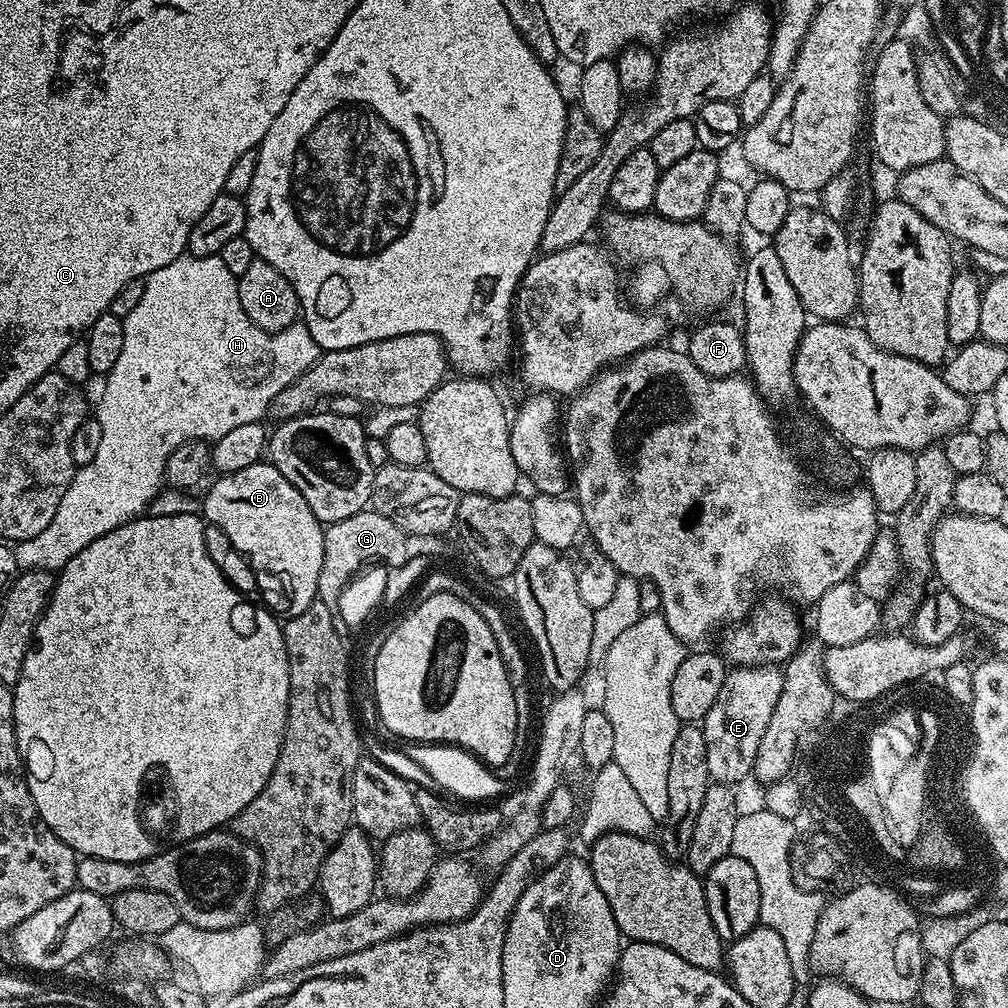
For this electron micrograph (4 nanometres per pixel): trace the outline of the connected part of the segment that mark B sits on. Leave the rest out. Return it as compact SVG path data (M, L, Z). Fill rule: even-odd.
M270 462L246 466L246 470L225 472L217 475L212 485L203 493L204 512L202 516L209 525L220 528L220 532L257 568L268 576L260 576L256 584L269 596L267 607L277 617L287 618L302 614L306 606L316 599L318 570L322 570L324 553L324 528L320 519L306 506L306 498Z

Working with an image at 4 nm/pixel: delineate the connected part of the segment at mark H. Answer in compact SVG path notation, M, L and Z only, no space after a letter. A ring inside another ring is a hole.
M185 254L147 276L138 306L123 317L126 339L122 342L122 355L103 377L100 405L94 408L94 419L102 426L102 443L89 464L73 471L70 486L66 486L58 510L50 518L50 526L42 534L15 545L17 569L59 573L94 538L102 538L102 534L110 534L110 530L118 530L118 526L145 515L148 503L159 494L160 484L162 488L165 483L164 471L170 454L182 442L215 442L237 426L246 426L246 422L261 423L275 405L278 394L314 366L322 350L314 342L308 325L297 322L281 332L267 332L254 326L246 318L242 302L238 302L237 279L226 270L219 254Z

